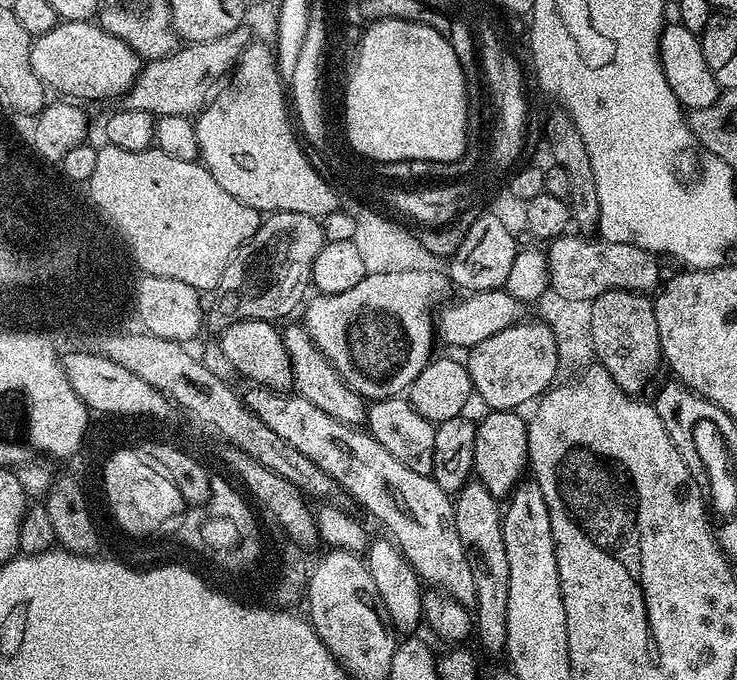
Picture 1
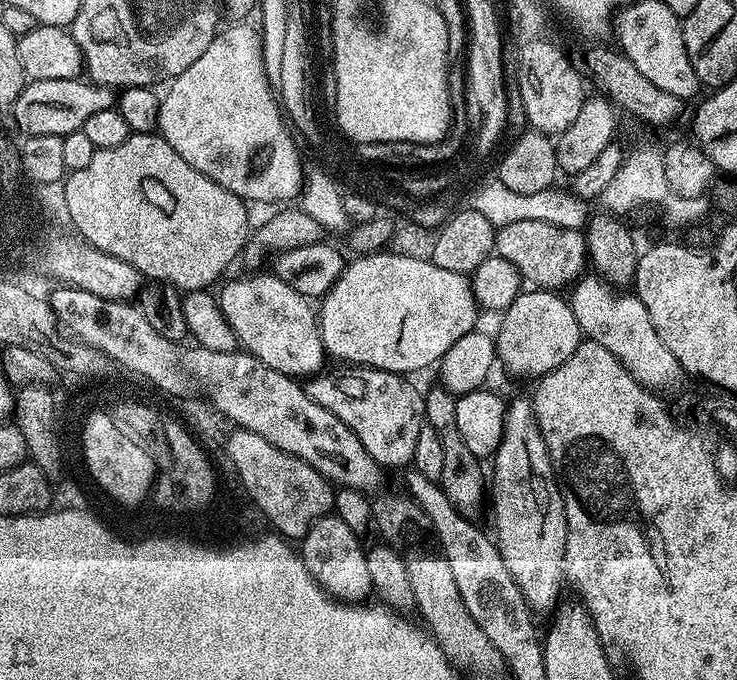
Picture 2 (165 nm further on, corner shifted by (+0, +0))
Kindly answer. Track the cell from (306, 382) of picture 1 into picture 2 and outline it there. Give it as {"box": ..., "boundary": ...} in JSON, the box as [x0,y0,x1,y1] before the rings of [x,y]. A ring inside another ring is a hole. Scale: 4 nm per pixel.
{"box":[217,272,327,378],"boundary":[[[271,272],[250,274],[226,283],[217,300],[237,343],[266,366],[293,378],[323,371],[327,352],[321,340],[319,319],[311,301]]]}

